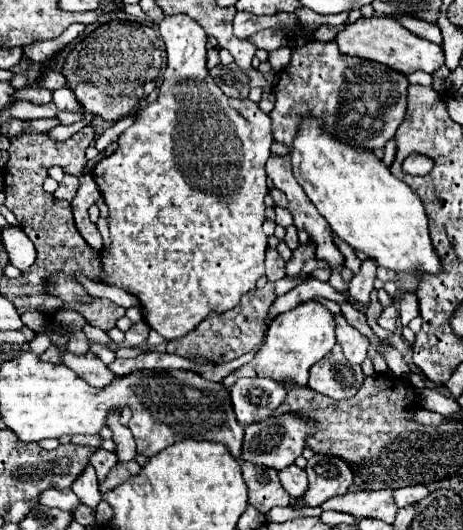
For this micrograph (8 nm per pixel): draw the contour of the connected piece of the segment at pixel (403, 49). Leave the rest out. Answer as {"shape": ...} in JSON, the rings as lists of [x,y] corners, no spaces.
{"shape":[[[373,16],[373,18],[359,18],[353,24],[347,24],[335,38],[339,50],[347,56],[357,56],[357,58],[365,58],[365,60],[373,60],[373,62],[381,62],[389,68],[395,68],[399,72],[411,74],[415,70],[425,70],[425,72],[433,72],[439,66],[443,66],[445,58],[443,58],[443,48],[423,40],[419,36],[415,36],[413,32],[409,32],[405,26],[401,26],[399,20],[389,18],[389,16]]]}

